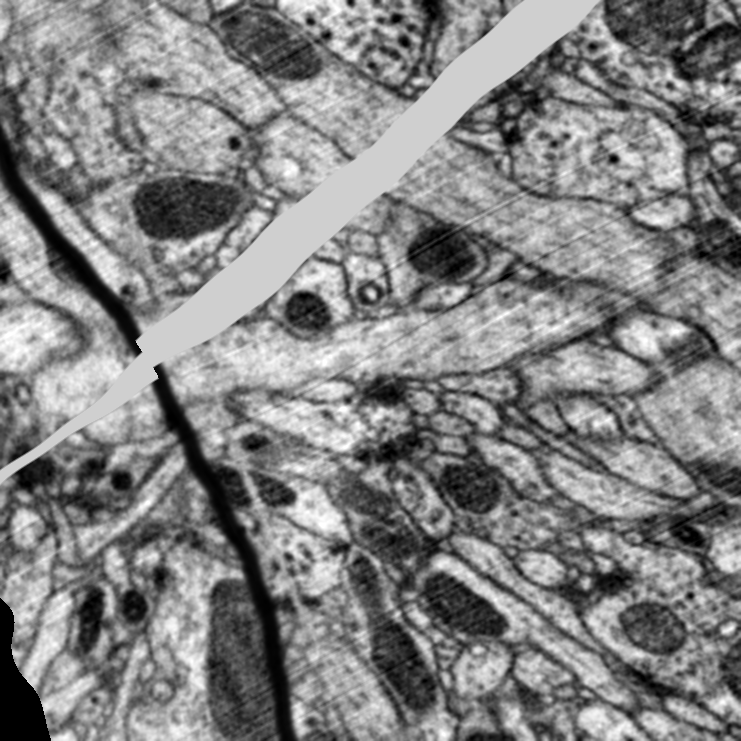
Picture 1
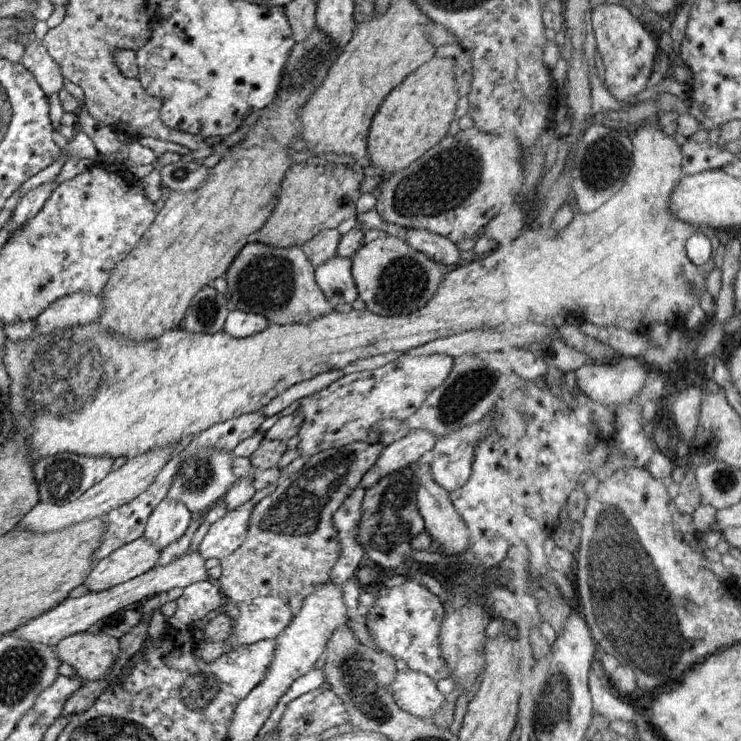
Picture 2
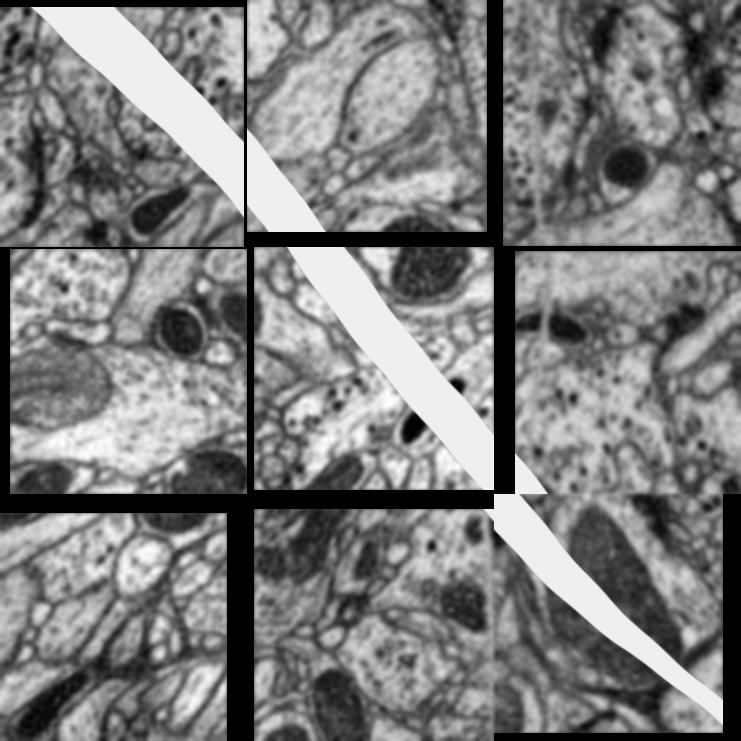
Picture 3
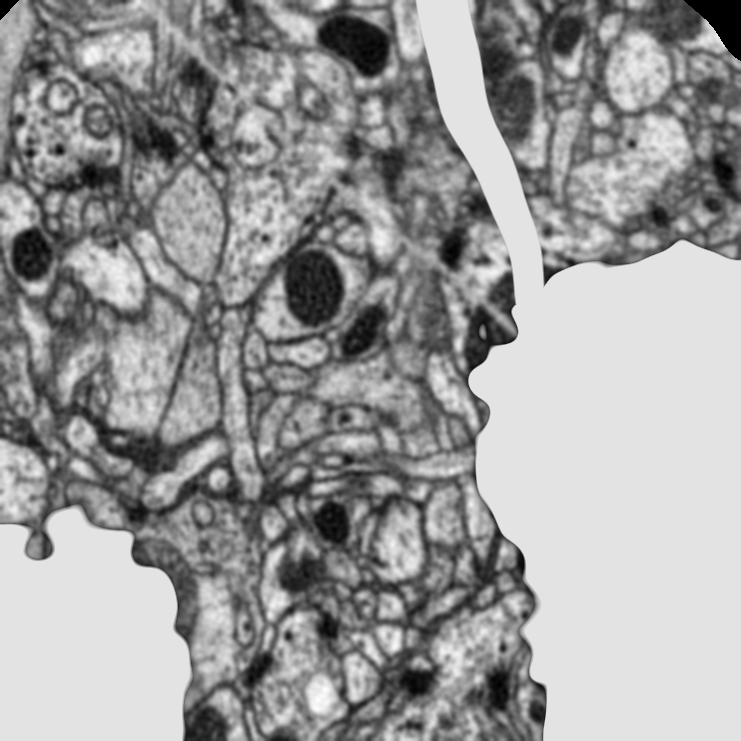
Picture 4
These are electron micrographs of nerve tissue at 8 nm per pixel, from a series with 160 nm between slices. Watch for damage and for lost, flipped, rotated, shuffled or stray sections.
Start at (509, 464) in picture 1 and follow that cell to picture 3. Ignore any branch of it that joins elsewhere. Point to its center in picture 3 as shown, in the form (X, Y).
(201, 574)

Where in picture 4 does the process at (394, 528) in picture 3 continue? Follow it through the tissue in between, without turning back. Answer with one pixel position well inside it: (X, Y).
(481, 524)

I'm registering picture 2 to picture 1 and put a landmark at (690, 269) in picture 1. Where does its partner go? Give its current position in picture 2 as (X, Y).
(42, 405)

